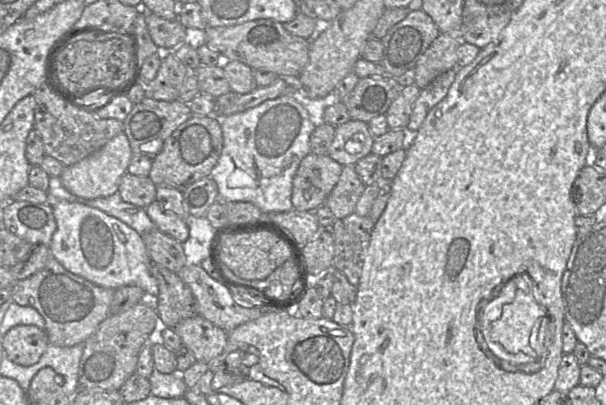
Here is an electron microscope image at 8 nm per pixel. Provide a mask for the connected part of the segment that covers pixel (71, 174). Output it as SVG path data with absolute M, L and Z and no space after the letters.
M121 132L91 155L73 165L65 166L59 176L61 183L67 191L81 198L110 196L118 191L120 180L127 173L132 155L129 140L126 134Z

